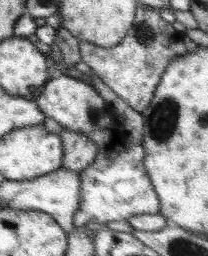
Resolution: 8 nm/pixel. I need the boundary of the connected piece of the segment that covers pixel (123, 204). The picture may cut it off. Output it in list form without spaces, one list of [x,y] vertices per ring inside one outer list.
[[[59,75],[41,88],[35,102],[45,116],[53,118],[63,128],[85,133],[89,140],[97,144],[95,160],[81,172],[79,210],[73,218],[75,228],[88,222],[107,224],[145,213],[159,215],[161,203],[143,164],[143,145],[122,143],[116,134],[117,127],[111,123],[111,111],[95,88],[76,77]]]

